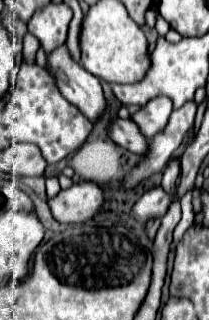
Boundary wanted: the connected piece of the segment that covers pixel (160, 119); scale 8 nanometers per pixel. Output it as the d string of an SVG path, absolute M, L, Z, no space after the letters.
M155 97L155 101L149 101L149 105L131 115L131 119L139 125L141 133L145 133L151 139L161 129L165 129L171 113L173 113L173 101L169 97Z

